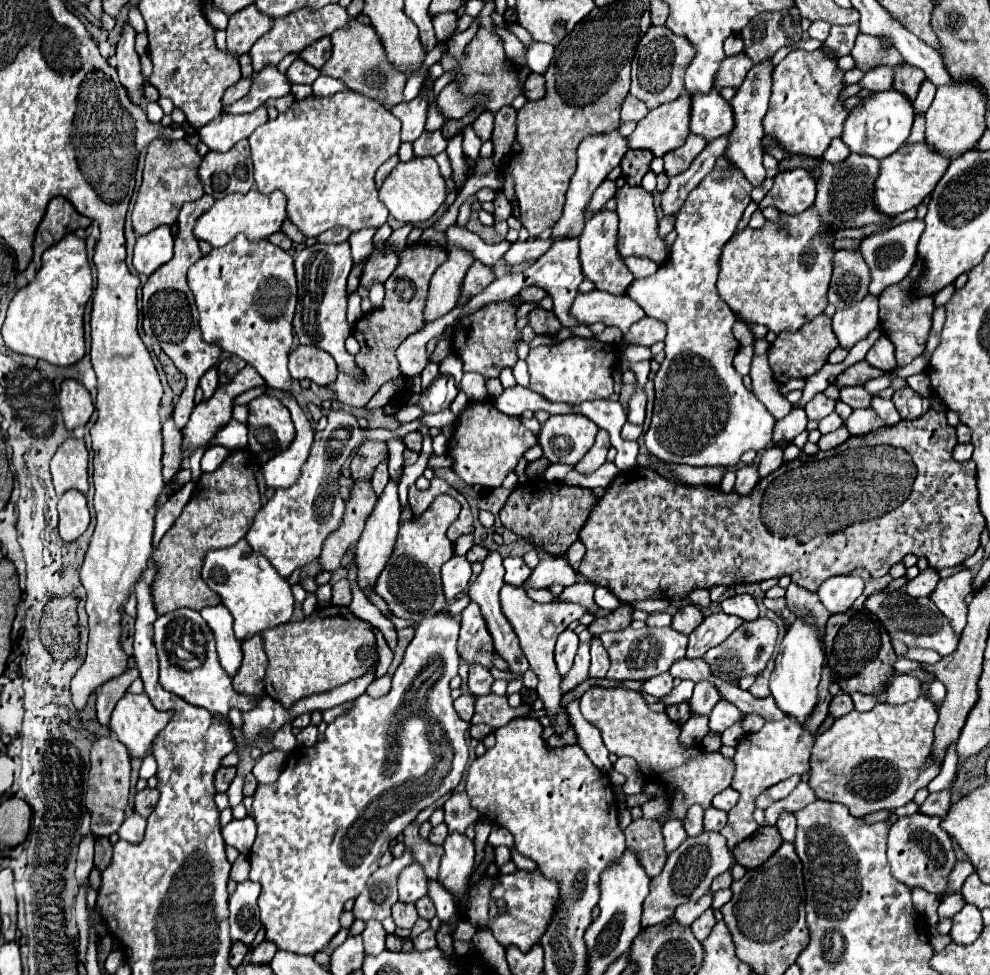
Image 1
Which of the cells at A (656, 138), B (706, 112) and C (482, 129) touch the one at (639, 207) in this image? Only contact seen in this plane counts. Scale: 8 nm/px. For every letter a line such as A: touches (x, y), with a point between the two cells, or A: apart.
A: apart
B: apart
C: apart

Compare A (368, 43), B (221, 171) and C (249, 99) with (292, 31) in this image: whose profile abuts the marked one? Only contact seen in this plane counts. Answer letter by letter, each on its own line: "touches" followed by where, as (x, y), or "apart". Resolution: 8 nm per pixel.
A: touches (340, 27)
B: apart
C: touches (264, 66)

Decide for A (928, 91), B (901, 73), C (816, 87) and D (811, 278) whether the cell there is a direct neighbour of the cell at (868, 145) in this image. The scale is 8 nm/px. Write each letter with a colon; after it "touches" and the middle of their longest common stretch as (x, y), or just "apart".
A: touches (913, 106)
B: touches (901, 93)
C: touches (843, 123)
D: touches (866, 155)

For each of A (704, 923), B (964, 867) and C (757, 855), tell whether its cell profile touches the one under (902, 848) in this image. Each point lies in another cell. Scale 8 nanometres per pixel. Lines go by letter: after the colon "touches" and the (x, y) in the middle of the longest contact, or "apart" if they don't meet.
A: apart
B: touches (947, 878)
C: apart

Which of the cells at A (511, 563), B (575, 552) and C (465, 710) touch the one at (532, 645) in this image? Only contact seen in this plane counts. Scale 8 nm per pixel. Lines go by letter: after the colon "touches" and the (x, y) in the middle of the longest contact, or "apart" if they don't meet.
A: touches (514, 585)
B: apart
C: apart

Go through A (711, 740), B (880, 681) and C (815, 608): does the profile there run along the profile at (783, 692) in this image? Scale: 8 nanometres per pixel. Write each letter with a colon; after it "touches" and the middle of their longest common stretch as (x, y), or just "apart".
A: apart
B: touches (823, 651)
C: touches (814, 623)

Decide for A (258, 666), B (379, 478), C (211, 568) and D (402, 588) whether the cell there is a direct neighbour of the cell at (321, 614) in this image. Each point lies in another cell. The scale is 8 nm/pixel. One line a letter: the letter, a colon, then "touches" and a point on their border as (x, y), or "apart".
A: touches (267, 662)
B: apart
C: touches (274, 627)
D: apart

